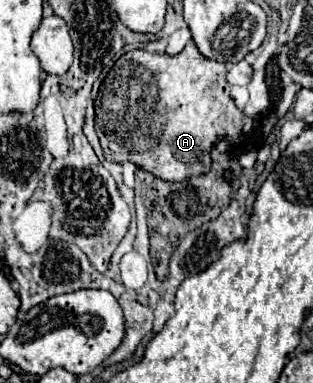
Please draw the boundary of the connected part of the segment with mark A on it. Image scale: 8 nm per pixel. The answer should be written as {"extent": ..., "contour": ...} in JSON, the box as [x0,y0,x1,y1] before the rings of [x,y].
{"extent":[94,39,244,181],"contour":[[[192,39],[178,55],[148,53],[144,49],[124,53],[102,81],[94,99],[94,109],[96,133],[106,161],[132,161],[164,181],[184,181],[188,177],[206,173],[210,169],[212,145],[220,139],[240,137],[244,119],[244,113],[236,109],[230,97],[224,63],[206,59]]]}

